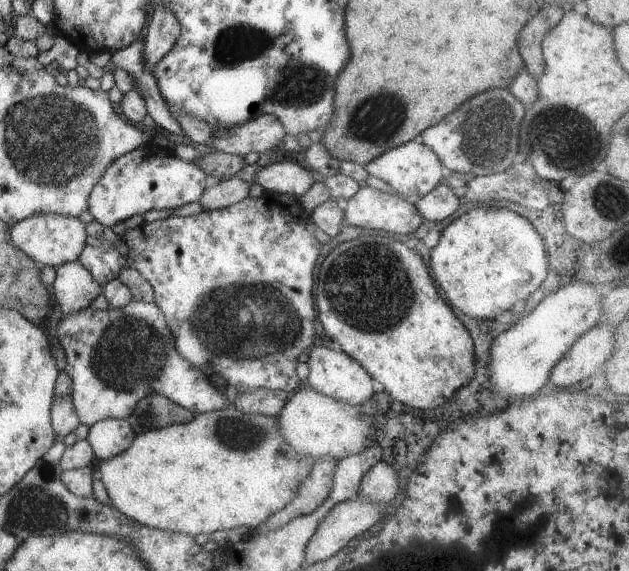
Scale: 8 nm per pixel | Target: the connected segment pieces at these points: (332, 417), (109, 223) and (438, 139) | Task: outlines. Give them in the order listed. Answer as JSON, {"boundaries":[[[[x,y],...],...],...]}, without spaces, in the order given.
{"boundaries":[[[[304,385],[299,391],[290,395],[276,418],[278,418],[282,438],[294,450],[294,456],[306,458],[312,464],[326,456],[340,460],[350,455],[360,454],[362,450],[368,448],[376,433],[372,418],[362,416],[361,406],[352,406],[342,400],[324,396]]],[[[153,139],[142,148],[116,158],[102,174],[88,196],[88,211],[94,221],[104,227],[113,227],[137,214],[151,210],[172,210],[197,202],[210,185],[204,170],[194,162],[180,160],[168,148],[157,145]]],[[[488,90],[482,92],[480,96],[468,100],[460,108],[456,108],[452,114],[442,118],[438,124],[424,130],[418,140],[427,148],[430,148],[445,170],[464,173],[468,176],[488,176],[494,173],[502,173],[514,167],[514,158],[518,152],[518,132],[520,132],[520,122],[526,116],[527,108],[519,102],[509,90]]]]}

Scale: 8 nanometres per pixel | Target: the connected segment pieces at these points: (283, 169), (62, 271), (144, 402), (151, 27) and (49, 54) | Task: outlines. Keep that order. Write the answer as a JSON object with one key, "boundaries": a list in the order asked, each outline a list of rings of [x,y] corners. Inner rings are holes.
{"boundaries":[[[[290,160],[268,164],[254,174],[256,174],[254,182],[260,184],[264,188],[264,192],[281,197],[299,198],[319,180],[314,172],[310,172],[306,167],[296,164],[296,162],[290,162]]],[[[79,260],[62,264],[55,270],[56,279],[51,288],[63,316],[88,309],[103,292],[103,287],[92,278]]],[[[152,393],[142,398],[126,420],[135,434],[172,424],[185,424],[194,419],[192,412],[174,404],[168,398]]],[[[162,2],[149,12],[143,42],[144,66],[154,72],[154,66],[174,48],[181,34],[181,25],[170,12],[170,8]]],[[[57,34],[54,46],[46,52],[39,52],[36,60],[44,67],[51,64],[66,74],[81,64],[80,58],[81,52],[77,46],[72,41],[66,40],[64,36]]]]}

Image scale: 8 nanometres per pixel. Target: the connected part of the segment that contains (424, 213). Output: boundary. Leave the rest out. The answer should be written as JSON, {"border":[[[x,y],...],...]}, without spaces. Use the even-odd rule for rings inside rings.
{"border":[[[440,184],[437,188],[434,188],[432,192],[418,198],[418,201],[414,203],[418,214],[426,221],[438,222],[445,220],[451,214],[454,214],[458,208],[460,208],[460,202],[458,196],[454,194],[454,190],[446,184]]]}

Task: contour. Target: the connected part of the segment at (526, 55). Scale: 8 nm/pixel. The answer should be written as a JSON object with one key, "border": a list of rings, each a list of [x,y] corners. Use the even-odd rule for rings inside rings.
{"border":[[[546,3],[542,10],[520,30],[518,36],[519,52],[526,70],[533,78],[536,78],[536,81],[542,77],[544,70],[546,70],[542,52],[544,36],[550,32],[554,25],[559,23],[560,17],[564,14],[565,12],[559,4]]]}

